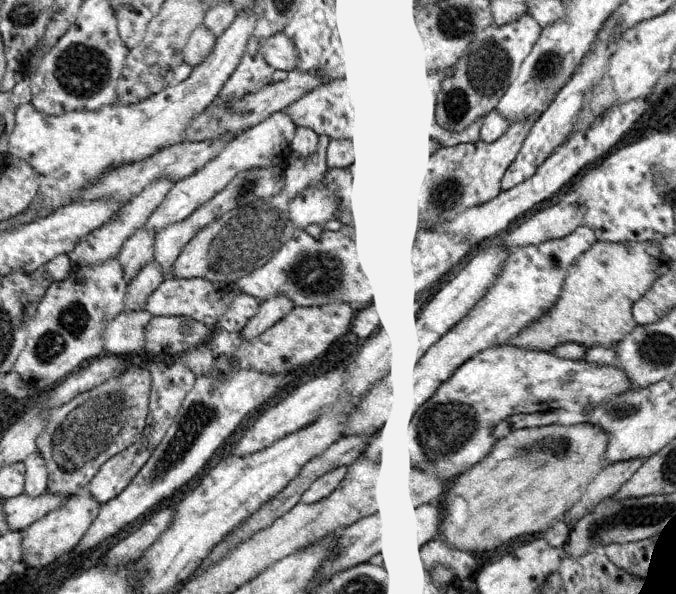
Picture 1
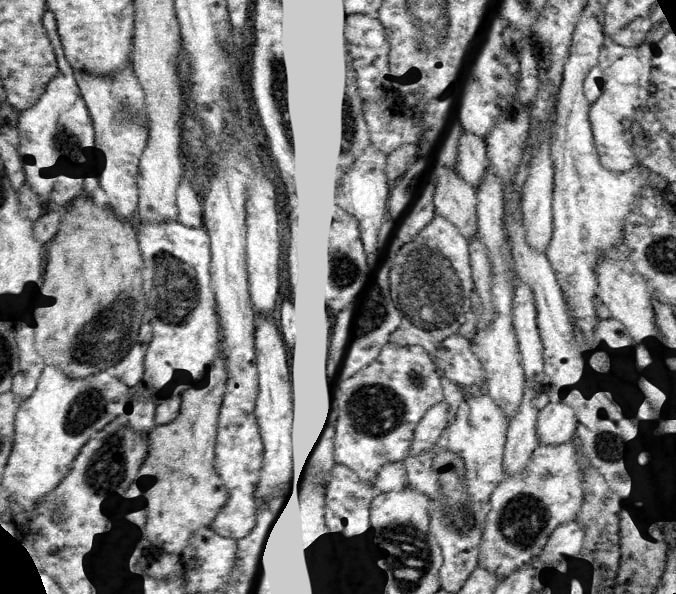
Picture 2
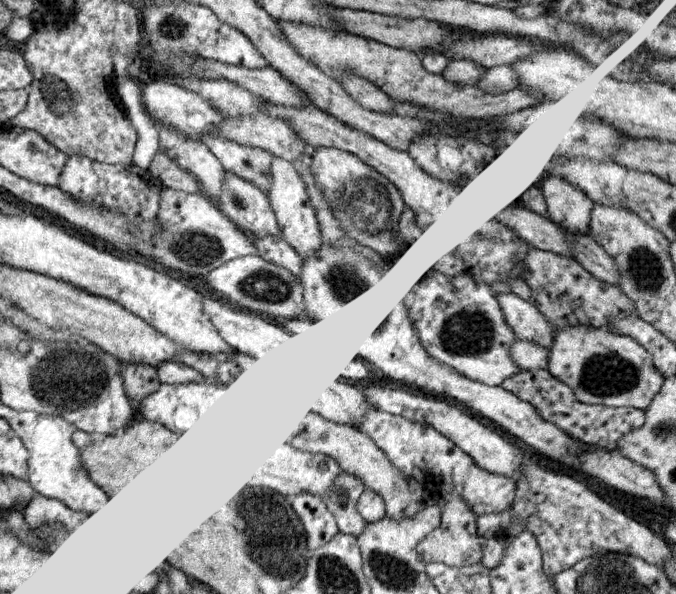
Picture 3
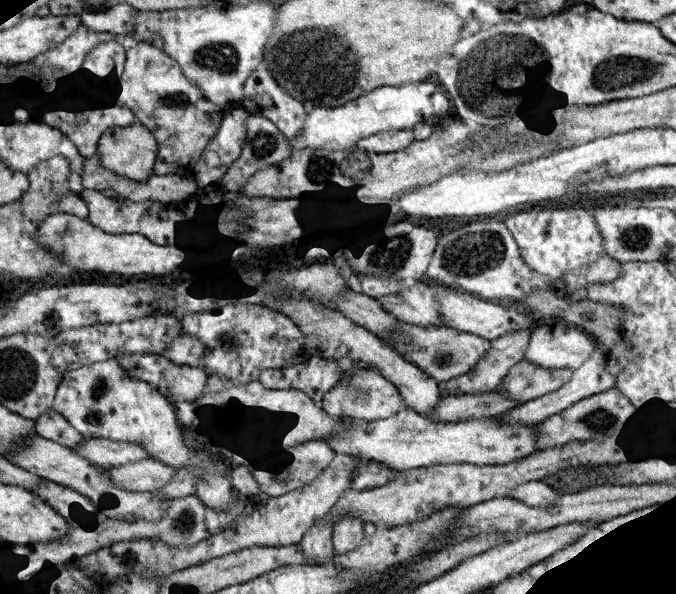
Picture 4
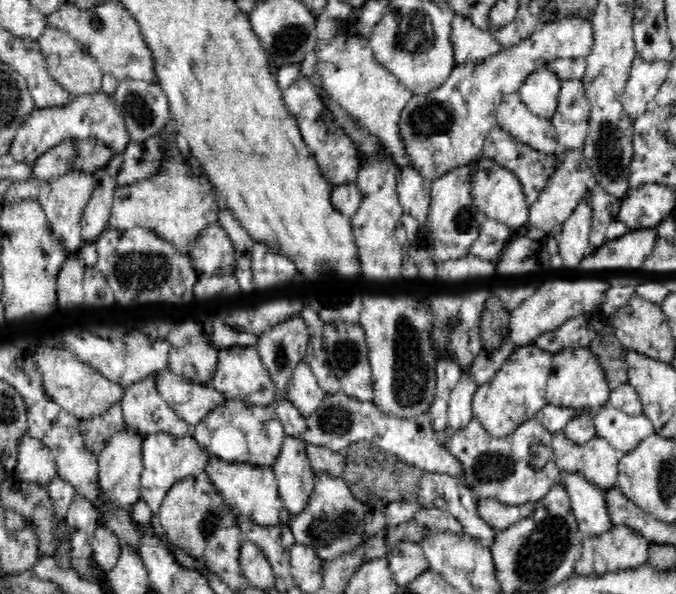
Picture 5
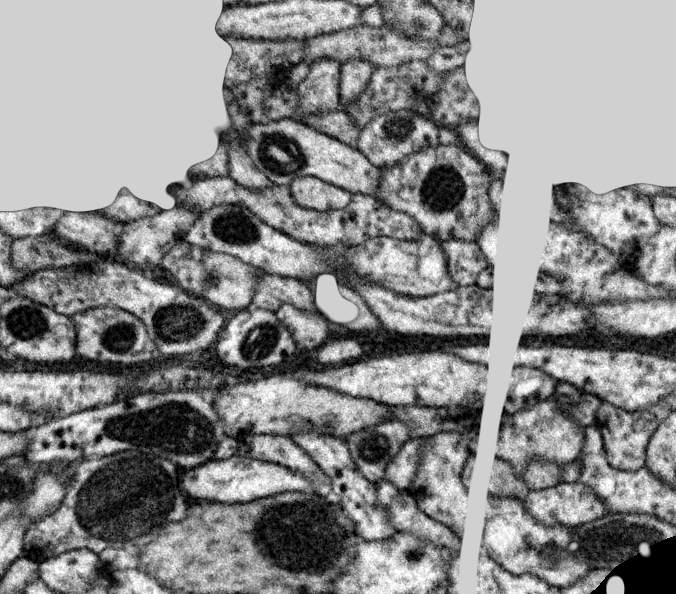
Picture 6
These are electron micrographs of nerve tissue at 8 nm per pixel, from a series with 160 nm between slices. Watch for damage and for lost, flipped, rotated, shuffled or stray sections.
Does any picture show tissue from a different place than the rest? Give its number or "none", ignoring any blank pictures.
5

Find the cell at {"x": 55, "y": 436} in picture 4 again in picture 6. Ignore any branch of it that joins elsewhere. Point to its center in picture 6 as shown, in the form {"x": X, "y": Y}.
{"x": 674, "y": 211}

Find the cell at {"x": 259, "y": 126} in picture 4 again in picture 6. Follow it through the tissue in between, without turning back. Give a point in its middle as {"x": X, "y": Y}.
{"x": 371, "y": 448}

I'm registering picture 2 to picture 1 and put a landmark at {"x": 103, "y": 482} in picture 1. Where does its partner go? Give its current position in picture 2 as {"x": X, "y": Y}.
{"x": 371, "y": 21}

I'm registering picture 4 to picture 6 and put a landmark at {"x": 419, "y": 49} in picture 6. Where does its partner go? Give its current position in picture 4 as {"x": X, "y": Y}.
{"x": 265, "y": 554}

